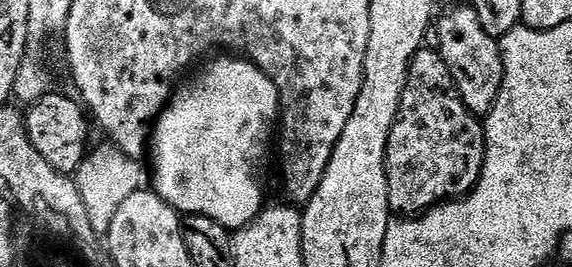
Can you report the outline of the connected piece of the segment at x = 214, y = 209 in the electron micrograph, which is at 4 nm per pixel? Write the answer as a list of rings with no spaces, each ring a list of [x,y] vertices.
[[[231,54],[224,55],[224,57],[224,60],[215,60],[208,68],[201,69],[180,92],[178,89],[168,100],[166,107],[159,115],[159,119],[153,125],[153,135],[149,141],[149,161],[151,160],[152,166],[155,167],[153,191],[162,200],[169,202],[169,206],[173,206],[176,212],[188,216],[208,216],[221,222],[221,226],[225,226],[228,230],[238,230],[257,219],[265,207],[263,184],[259,181],[259,163],[267,156],[267,143],[270,140],[272,143],[273,140],[273,129],[279,118],[279,91],[273,86],[271,79],[250,60],[236,58]]]

